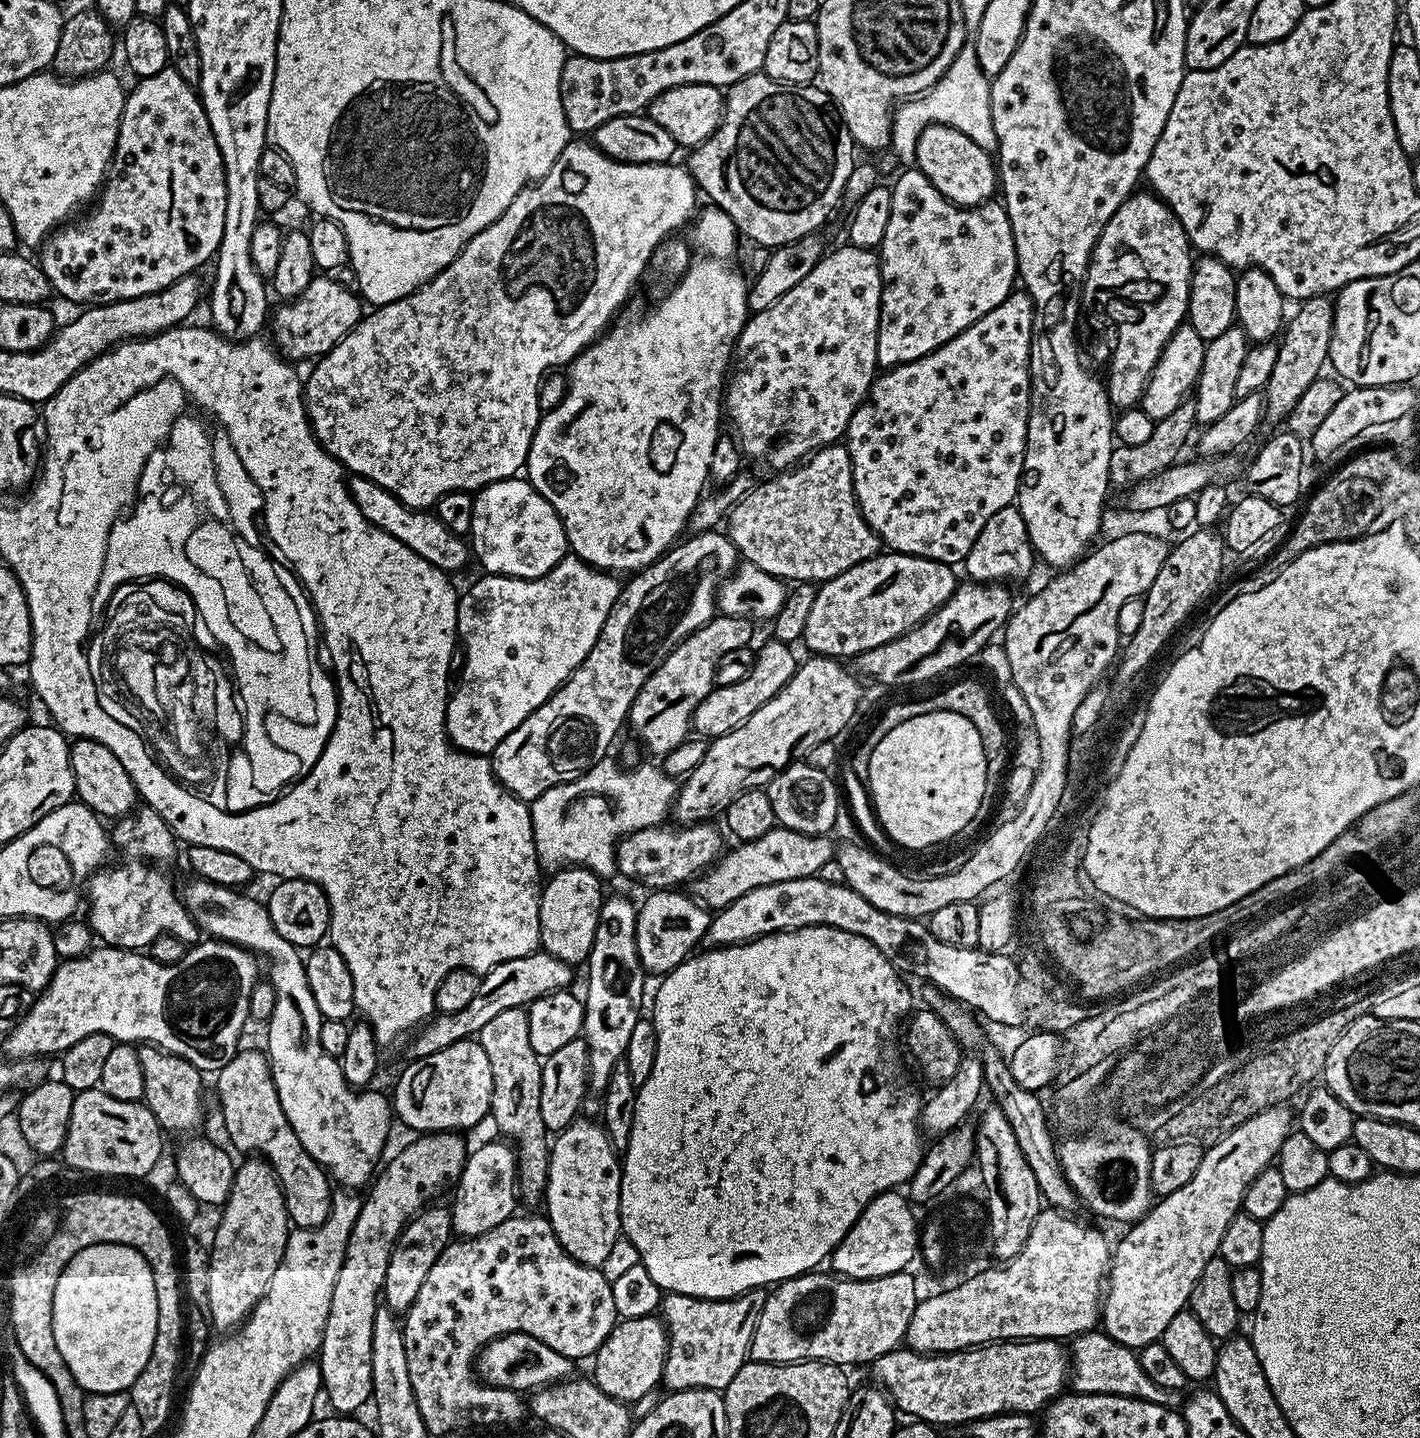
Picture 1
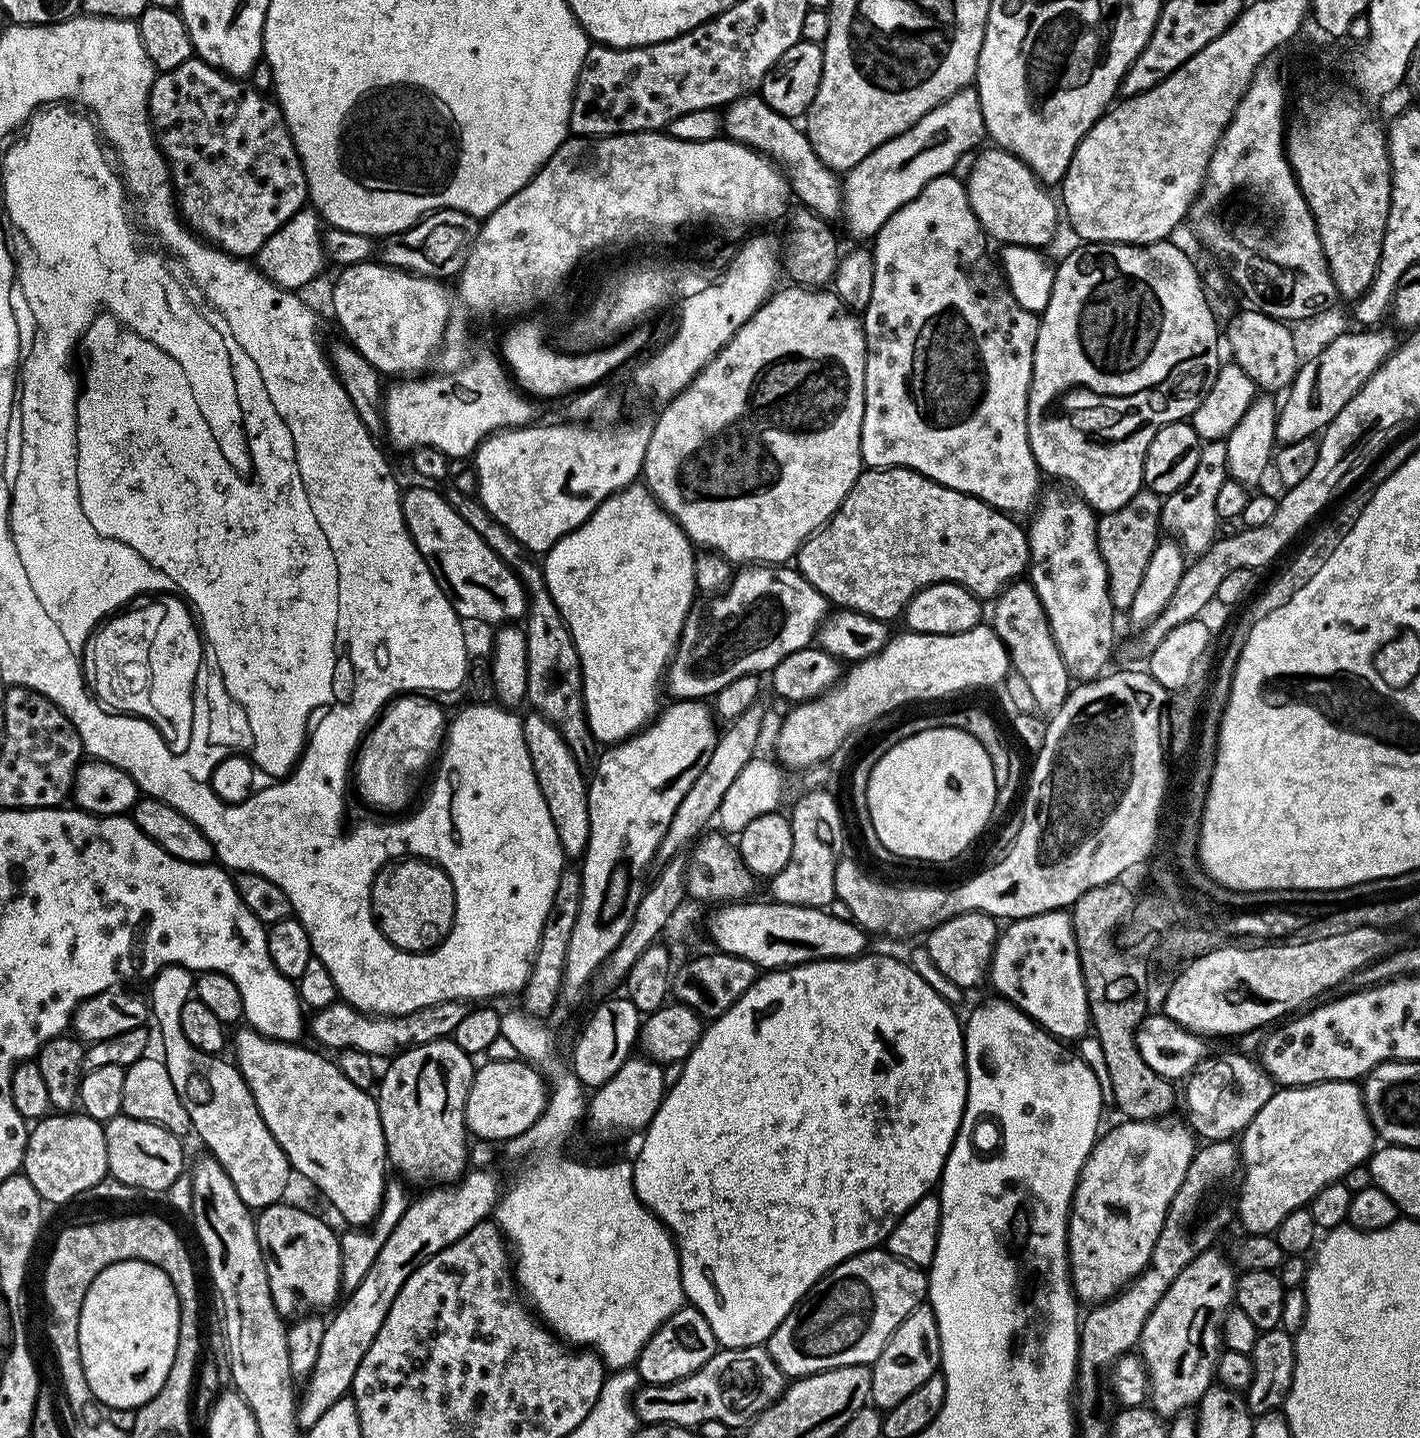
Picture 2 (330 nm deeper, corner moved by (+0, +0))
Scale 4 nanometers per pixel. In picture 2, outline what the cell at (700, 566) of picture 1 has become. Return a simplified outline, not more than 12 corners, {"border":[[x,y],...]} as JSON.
{"border":[[792,566],[741,567],[693,603],[666,669],[715,697],[809,647],[828,599]]}

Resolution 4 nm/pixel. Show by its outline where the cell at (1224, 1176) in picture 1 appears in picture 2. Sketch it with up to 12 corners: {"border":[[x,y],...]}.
{"border":[[1359,1083],[1281,1087],[1238,1140],[1244,1232],[1367,1161]]}

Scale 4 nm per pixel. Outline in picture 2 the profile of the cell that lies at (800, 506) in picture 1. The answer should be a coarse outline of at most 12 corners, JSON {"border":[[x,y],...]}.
{"border":[[868,468],[800,547],[840,610],[892,622],[916,592],[981,601],[1030,568],[1009,513]]}

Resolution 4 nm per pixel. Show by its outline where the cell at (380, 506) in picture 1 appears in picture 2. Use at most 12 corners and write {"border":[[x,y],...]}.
{"border":[[432,486],[402,518],[461,621],[528,611],[522,582]]}

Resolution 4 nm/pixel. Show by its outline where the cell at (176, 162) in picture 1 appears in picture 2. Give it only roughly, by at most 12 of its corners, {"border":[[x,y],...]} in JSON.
{"border":[[199,58],[148,115],[184,223],[255,257],[308,200],[279,103]]}

